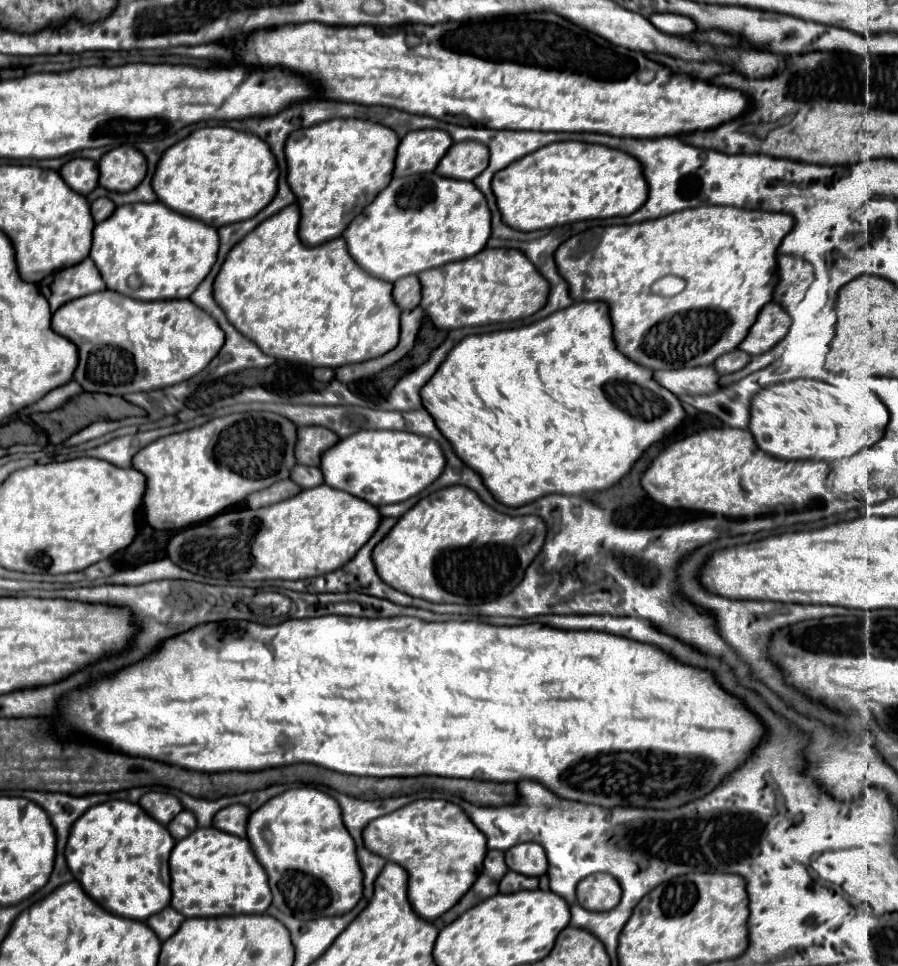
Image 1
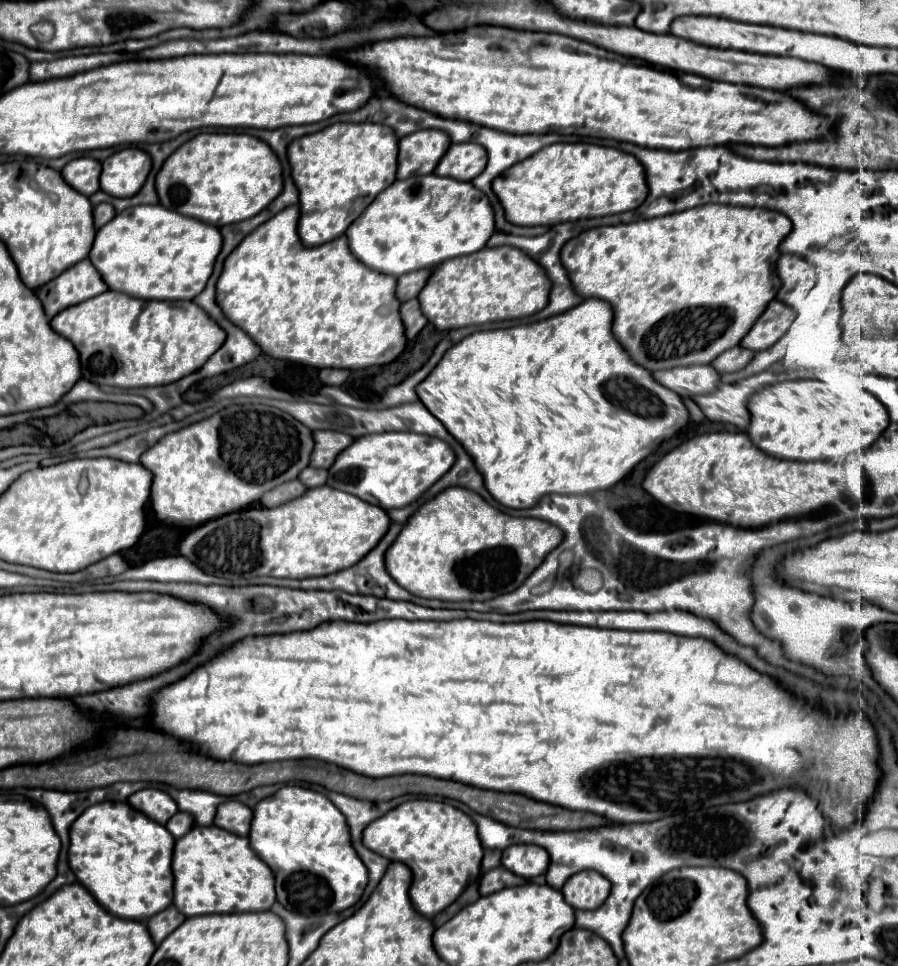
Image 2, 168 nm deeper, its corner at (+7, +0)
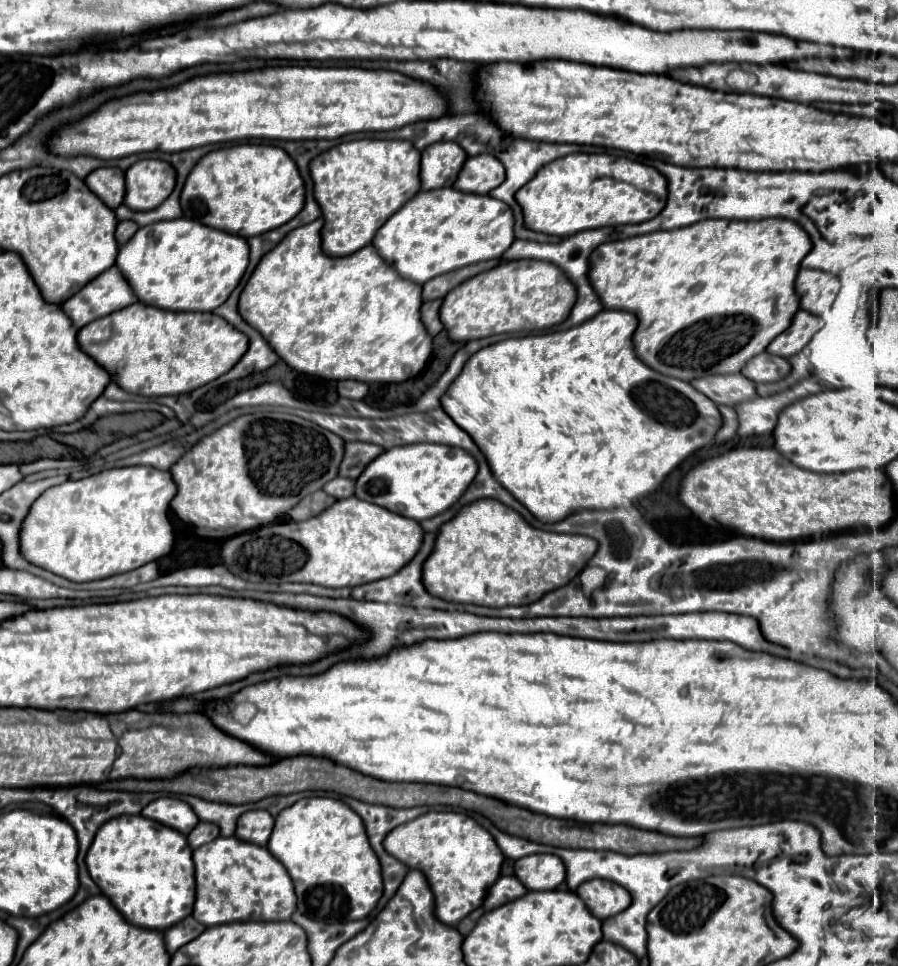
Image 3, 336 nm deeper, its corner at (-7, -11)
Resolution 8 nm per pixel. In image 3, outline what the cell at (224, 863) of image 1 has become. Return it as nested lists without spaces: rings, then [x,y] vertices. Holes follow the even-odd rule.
[[[218,837],[194,851],[194,919],[206,927],[234,921],[288,921],[296,911],[296,893],[286,867],[266,849],[238,837]]]

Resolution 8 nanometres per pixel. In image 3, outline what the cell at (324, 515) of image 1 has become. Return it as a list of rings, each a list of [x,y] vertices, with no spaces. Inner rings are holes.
[[[348,497],[308,521],[282,521],[228,539],[222,547],[222,561],[234,575],[248,581],[356,587],[394,575],[398,567],[414,559],[422,539],[424,529],[418,521],[358,497]]]

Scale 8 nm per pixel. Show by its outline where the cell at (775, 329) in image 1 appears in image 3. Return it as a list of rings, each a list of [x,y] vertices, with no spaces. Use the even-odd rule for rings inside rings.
[[[800,309],[792,321],[792,325],[780,333],[770,345],[768,345],[768,353],[772,355],[780,355],[780,357],[792,357],[796,353],[800,353],[810,339],[822,329],[822,319]]]

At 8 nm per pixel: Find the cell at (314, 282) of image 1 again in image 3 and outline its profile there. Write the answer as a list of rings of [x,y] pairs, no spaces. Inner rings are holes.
[[[316,219],[294,229],[262,257],[240,295],[240,315],[300,373],[332,381],[356,379],[364,383],[402,383],[416,377],[432,353],[432,337],[420,321],[422,285],[402,279],[376,253],[374,245],[366,245],[350,257],[328,257],[320,243],[322,223],[322,219]]]

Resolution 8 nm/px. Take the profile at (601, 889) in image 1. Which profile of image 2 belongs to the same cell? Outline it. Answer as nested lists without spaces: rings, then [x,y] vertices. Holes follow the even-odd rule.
[[[584,870],[564,884],[562,894],[576,910],[596,910],[610,896],[610,882],[594,870]]]

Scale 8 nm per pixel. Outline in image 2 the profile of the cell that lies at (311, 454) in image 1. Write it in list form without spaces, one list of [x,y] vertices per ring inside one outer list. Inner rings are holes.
[[[316,430],[312,432],[314,438],[314,450],[310,454],[310,466],[314,468],[330,468],[334,458],[352,444],[352,436],[344,436],[342,432],[332,430]]]

